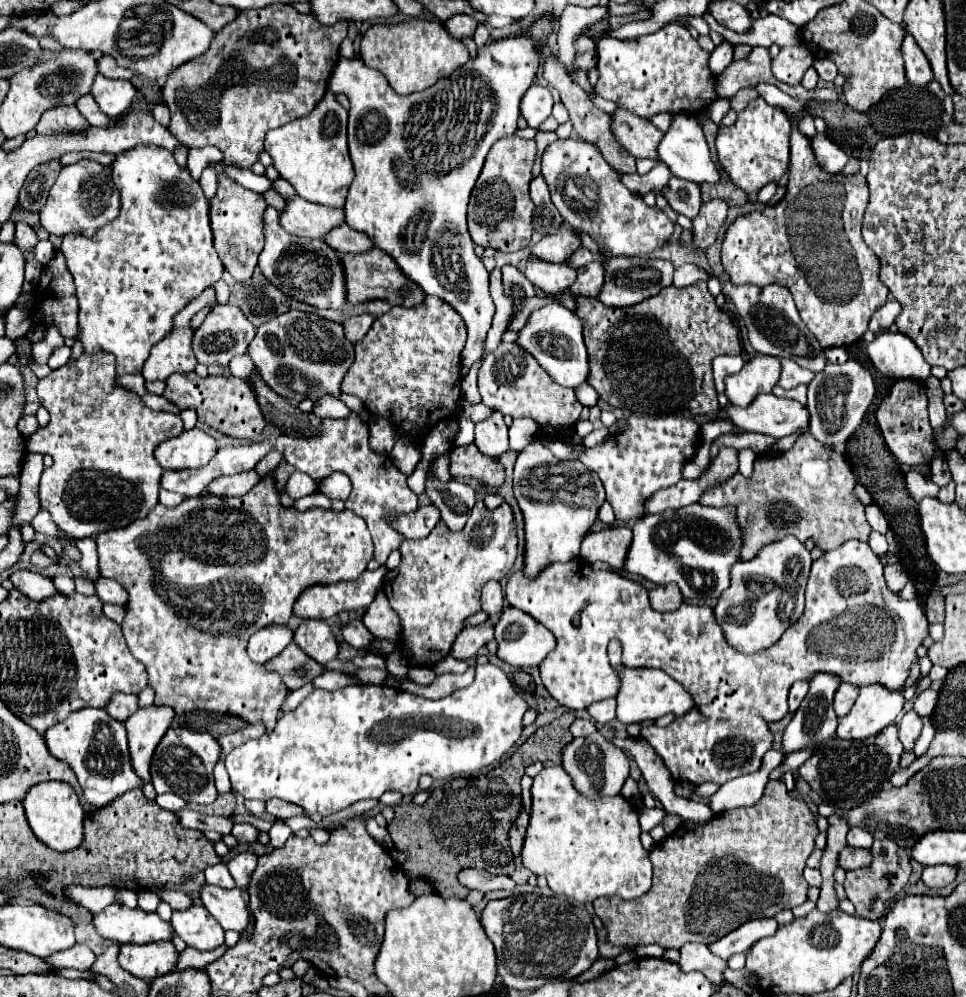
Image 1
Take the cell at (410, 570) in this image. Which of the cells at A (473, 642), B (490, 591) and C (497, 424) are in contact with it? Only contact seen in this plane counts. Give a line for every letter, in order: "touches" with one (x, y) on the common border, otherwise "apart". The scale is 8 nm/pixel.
A: touches (455, 639)
B: touches (481, 591)
C: apart

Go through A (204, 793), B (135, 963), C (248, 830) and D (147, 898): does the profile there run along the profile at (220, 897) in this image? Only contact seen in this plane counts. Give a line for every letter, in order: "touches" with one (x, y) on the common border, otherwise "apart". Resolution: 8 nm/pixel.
A: apart
B: apart
C: apart
D: apart

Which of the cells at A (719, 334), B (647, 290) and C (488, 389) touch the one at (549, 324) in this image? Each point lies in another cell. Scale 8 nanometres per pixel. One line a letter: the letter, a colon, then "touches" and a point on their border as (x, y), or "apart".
A: touches (584, 345)
B: apart
C: touches (543, 367)

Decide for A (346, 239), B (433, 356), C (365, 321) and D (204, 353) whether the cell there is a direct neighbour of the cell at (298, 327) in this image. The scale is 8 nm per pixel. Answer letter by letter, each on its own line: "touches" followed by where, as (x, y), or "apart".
A: apart
B: touches (348, 368)
C: touches (344, 334)
D: touches (251, 339)

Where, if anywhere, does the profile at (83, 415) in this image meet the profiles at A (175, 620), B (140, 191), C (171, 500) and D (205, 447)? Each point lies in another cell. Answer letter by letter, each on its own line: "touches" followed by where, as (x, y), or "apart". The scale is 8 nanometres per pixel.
A: touches (128, 524)
B: touches (106, 351)
C: touches (157, 495)
D: touches (158, 445)

